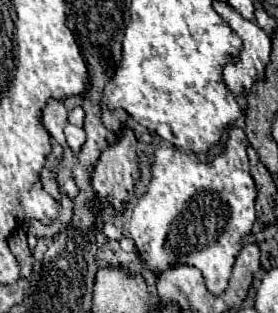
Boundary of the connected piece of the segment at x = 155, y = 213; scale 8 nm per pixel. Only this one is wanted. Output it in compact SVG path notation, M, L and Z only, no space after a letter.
M232 128L224 152L218 154L218 158L210 164L200 162L180 152L174 146L158 146L154 150L154 160L150 164L150 182L146 184L144 194L138 198L134 206L128 226L130 238L136 244L138 258L146 270L150 270L154 276L160 276L172 266L188 264L202 272L204 284L210 290L210 294L220 296L228 288L234 260L242 250L242 238L252 232L252 224L256 220L254 204L258 192L250 176L246 148L248 148L248 138L244 130Z

